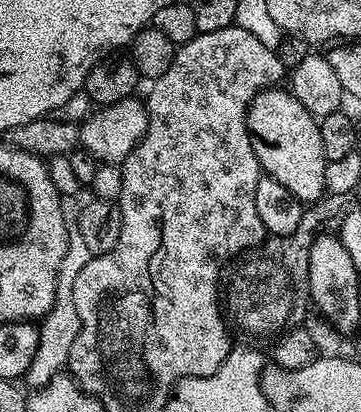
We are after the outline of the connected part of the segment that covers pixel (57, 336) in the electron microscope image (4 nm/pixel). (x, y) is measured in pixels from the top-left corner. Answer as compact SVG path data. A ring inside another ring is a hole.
M65 201L61 204L65 224L69 230L69 244L67 245L67 253L63 257L63 265L59 269L53 308L49 311L47 316L49 335L45 333L40 336L34 360L31 361L29 371L23 376L24 382L29 382L31 385L30 388L33 389L43 386L43 384L48 383L50 379L54 379L62 368L68 364L71 345L75 345L75 337L79 337L79 329L81 328L79 313L75 310L73 290L75 289L75 277L79 277L79 272L83 270L83 265L87 265L87 261L91 256L87 245L83 242L82 235L79 234L79 225L77 224L78 204L75 205L73 203L76 202Z

